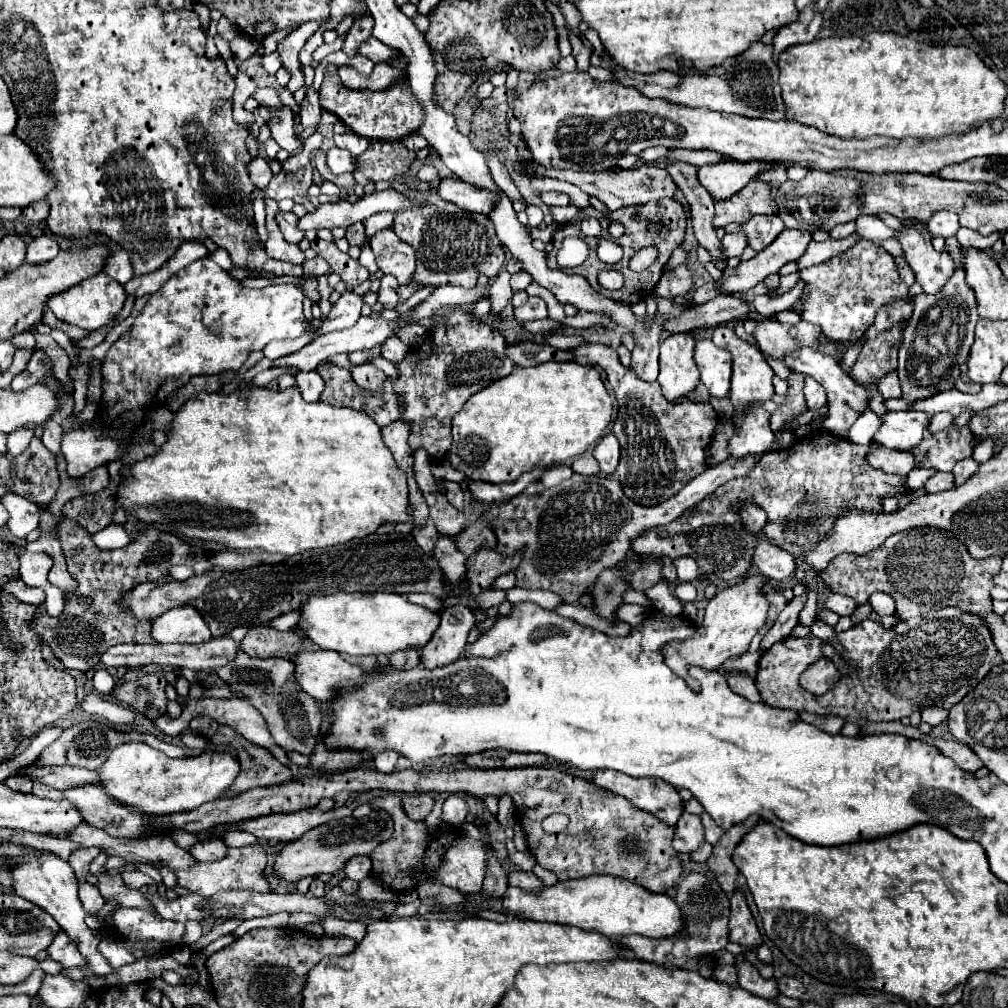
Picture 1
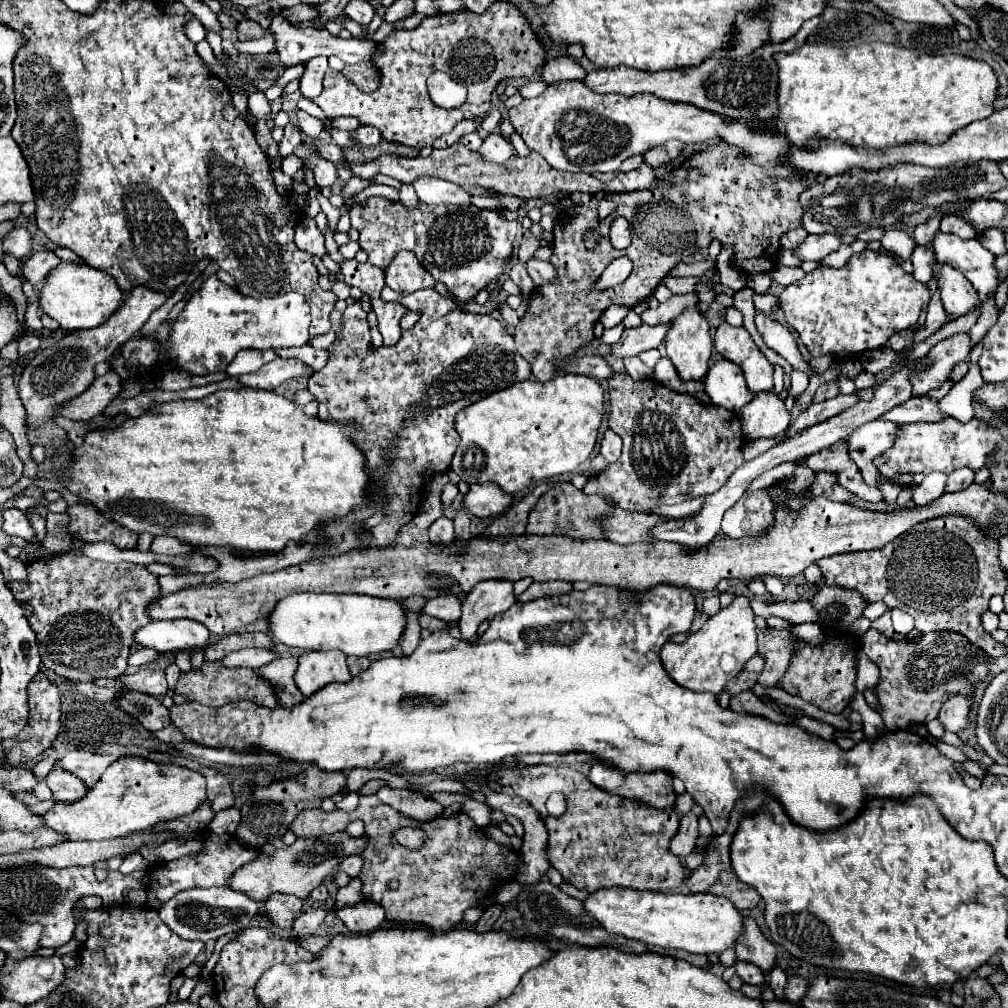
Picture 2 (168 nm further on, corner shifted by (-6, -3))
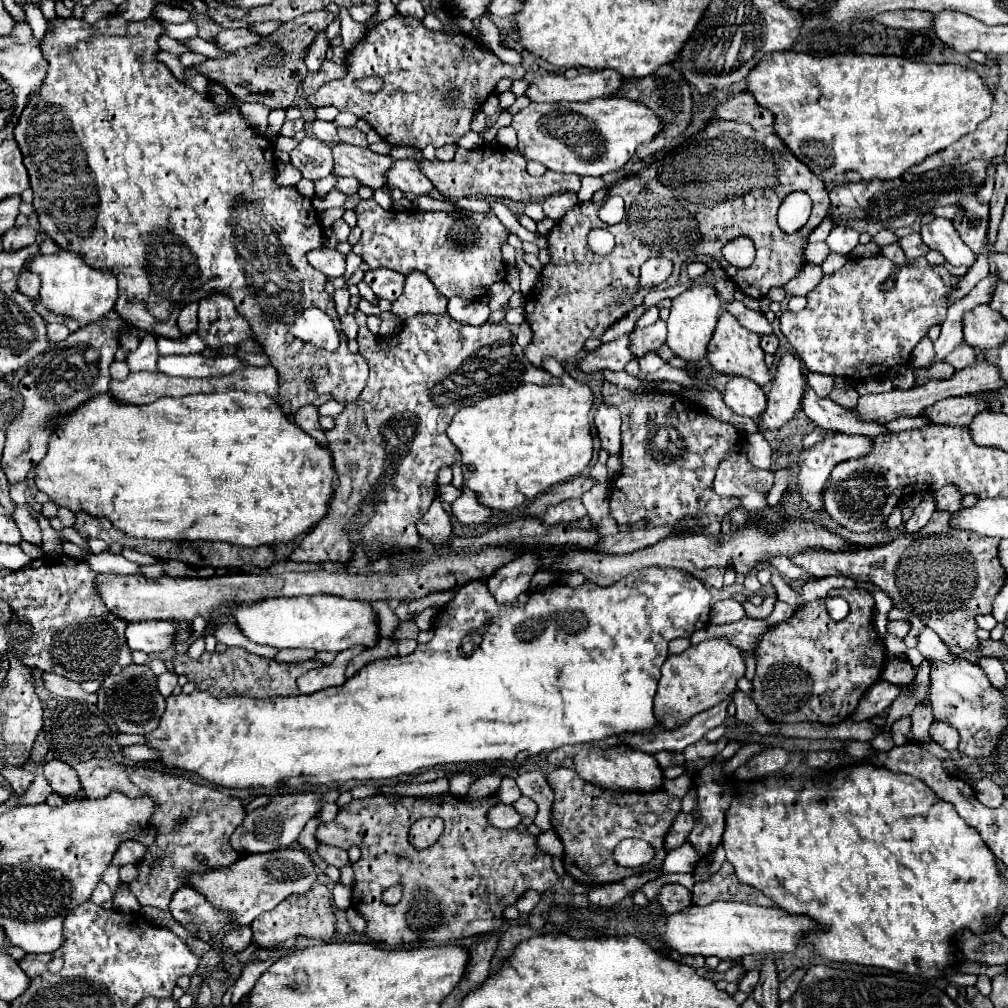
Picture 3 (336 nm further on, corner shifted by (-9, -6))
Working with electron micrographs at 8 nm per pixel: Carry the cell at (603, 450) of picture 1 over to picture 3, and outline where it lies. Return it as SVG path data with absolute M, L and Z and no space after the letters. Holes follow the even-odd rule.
M600 404L594 414L594 424L602 440L602 448L610 454L620 452L620 412L616 408Z

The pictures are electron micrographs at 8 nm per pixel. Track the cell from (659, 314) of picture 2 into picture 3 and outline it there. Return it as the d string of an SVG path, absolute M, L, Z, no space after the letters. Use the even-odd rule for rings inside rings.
M658 320L656 324L642 330L634 330L630 334L630 352L636 360L640 360L648 352L656 352L664 342L666 342L666 322Z

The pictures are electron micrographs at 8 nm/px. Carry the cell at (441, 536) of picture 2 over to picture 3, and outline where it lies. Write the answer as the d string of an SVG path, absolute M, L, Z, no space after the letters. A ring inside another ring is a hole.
M434 500L430 504L428 512L424 512L424 516L420 516L420 520L416 522L416 528L418 528L420 536L428 538L434 544L447 544L454 537L450 518L438 500Z

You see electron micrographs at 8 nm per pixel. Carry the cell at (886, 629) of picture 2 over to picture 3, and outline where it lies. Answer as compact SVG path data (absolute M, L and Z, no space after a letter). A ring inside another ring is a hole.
M904 620L888 622L888 634L894 634L894 636L904 638L908 632L910 632L910 624L908 624L908 622L904 622Z

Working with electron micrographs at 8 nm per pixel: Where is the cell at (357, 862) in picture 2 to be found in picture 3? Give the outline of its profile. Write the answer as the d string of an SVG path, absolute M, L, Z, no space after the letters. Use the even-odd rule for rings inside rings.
M318 842L316 852L320 854L320 858L322 858L326 864L332 864L332 866L336 866L336 868L350 864L350 862L348 862L348 852L340 850L340 848L326 846L326 844L320 844L320 842Z

